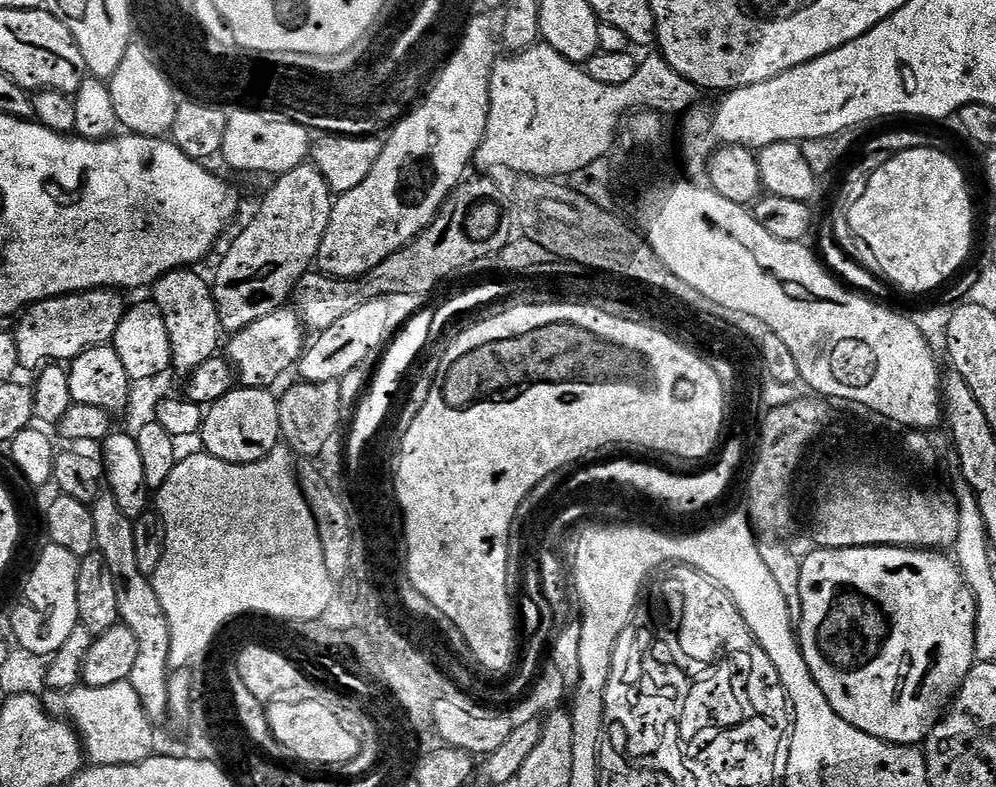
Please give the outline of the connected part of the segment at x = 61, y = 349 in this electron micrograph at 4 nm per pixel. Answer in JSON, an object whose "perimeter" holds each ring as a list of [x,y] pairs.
{"perimeter":[[[95,288],[89,292],[71,292],[69,296],[40,300],[24,309],[14,327],[21,369],[36,370],[49,362],[71,362],[88,348],[107,345],[126,311],[126,303],[120,296],[123,295],[119,291],[110,288]]]}

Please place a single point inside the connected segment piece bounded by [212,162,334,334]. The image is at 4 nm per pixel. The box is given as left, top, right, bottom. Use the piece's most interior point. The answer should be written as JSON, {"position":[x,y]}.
{"position":[258,275]}

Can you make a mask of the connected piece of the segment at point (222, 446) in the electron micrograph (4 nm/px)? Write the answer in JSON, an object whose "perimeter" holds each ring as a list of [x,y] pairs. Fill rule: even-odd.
{"perimeter":[[[243,386],[233,387],[231,392],[218,398],[218,402],[207,405],[204,413],[204,425],[198,433],[203,451],[209,452],[214,458],[222,458],[222,462],[231,464],[249,464],[266,458],[281,443],[280,423],[278,422],[279,399],[271,396],[268,388],[245,388]]]}

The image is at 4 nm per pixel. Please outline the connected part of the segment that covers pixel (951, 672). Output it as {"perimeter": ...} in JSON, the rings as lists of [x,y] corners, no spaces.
{"perimeter":[[[817,547],[807,557],[801,559],[801,594],[802,622],[798,629],[800,649],[810,666],[814,682],[826,694],[826,702],[834,706],[836,713],[850,726],[870,734],[887,744],[923,745],[936,728],[938,721],[943,720],[957,692],[960,691],[966,674],[970,674],[972,665],[977,663],[974,650],[974,630],[976,629],[976,599],[960,572],[960,566],[951,555],[940,550],[922,548],[821,548]]]}

